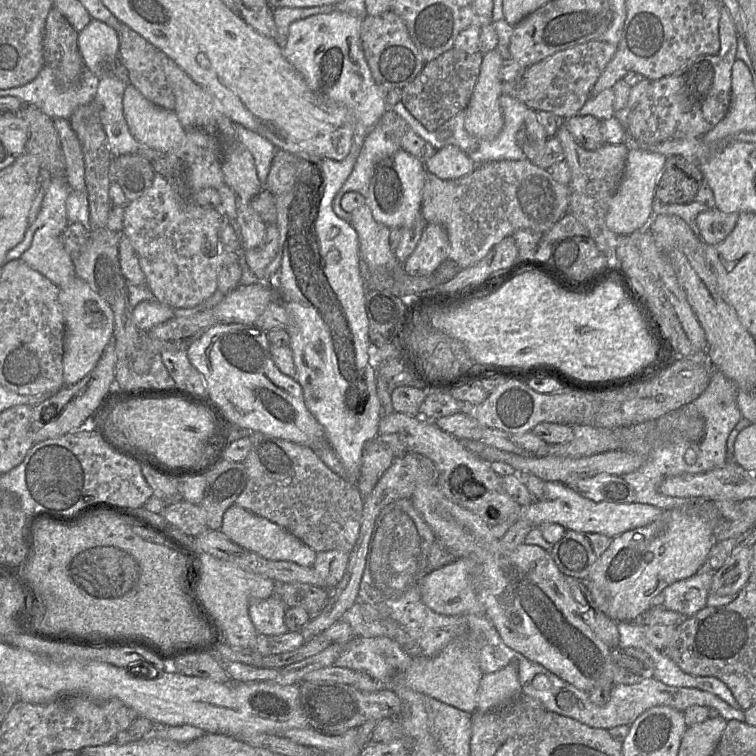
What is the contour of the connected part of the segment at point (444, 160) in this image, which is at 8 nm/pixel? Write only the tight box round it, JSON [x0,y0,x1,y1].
[424,145,476,180]

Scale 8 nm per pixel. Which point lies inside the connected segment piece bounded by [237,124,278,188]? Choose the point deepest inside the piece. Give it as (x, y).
(263, 151)

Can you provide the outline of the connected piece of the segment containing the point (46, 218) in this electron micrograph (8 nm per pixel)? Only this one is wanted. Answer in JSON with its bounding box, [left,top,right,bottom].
[5,177,71,263]

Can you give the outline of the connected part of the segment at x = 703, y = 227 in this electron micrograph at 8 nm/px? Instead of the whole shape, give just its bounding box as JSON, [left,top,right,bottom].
[696,208,738,245]

